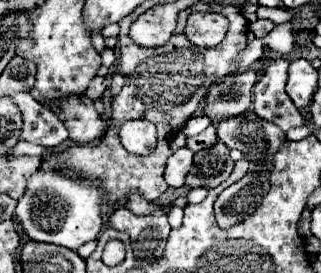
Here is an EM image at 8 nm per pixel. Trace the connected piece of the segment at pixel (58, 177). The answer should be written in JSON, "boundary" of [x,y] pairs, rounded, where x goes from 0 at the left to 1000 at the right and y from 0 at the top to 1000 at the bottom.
{"boundary":[[[112,623],[87,659],[81,703],[56,733],[50,806],[69,835],[69,857],[106,886],[243,916],[255,894],[299,879],[318,842],[318,725],[324,703],[299,667],[193,630]]]}

